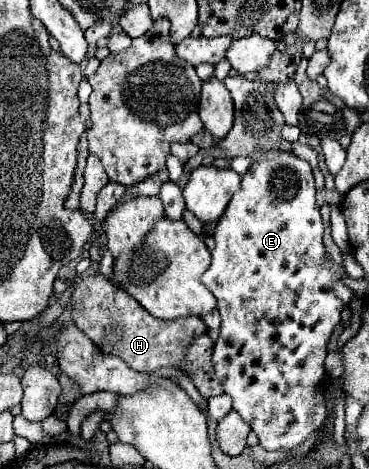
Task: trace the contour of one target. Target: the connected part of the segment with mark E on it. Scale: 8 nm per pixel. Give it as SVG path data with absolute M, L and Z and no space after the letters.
M279 153L273 159L267 161L259 161L259 163L251 163L249 171L243 175L241 179L241 189L233 195L231 203L227 205L225 213L221 215L217 227L215 227L215 249L213 249L213 261L209 265L209 269L203 273L203 285L213 293L213 297L217 299L217 311L221 313L221 333L219 339L213 347L213 367L215 367L215 375L221 381L225 393L233 399L233 409L243 417L243 421L257 433L259 437L259 445L267 451L279 451L279 449L295 449L299 447L305 437L309 433L313 433L315 429L319 429L325 419L327 419L327 407L323 401L323 393L321 393L321 385L325 381L325 355L327 355L327 343L329 337L335 329L335 325L339 325L341 321L341 309L329 309L329 303L333 301L335 307L335 293L333 293L333 283L339 281L343 275L337 269L337 265L333 263L333 259L329 257L325 245L323 245L323 221L321 221L321 213L319 207L315 203L315 183L313 183L313 173L311 173L311 165L299 157L295 157L293 153Z

